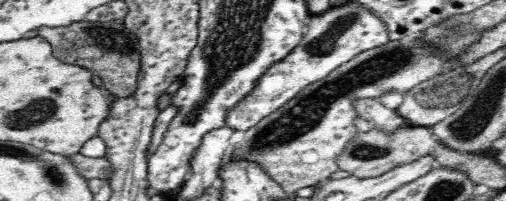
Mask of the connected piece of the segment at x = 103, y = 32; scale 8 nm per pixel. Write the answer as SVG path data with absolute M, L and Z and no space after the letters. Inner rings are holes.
M120 19L108 23L70 23L68 27L40 27L38 31L30 31L30 34L25 34L24 36L26 38L40 36L46 39L52 46L54 56L58 57L60 61L64 61L64 63L82 66L99 75L103 80L104 87L109 88L114 96L127 97L134 95L138 81L138 71L140 71L138 38L124 26L124 22Z

